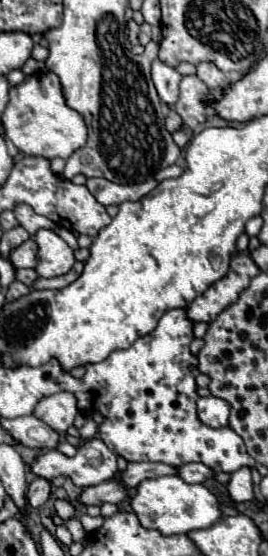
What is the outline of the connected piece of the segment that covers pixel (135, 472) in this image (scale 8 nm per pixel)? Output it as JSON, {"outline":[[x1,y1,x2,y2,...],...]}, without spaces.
{"outline":[[128,462,128,468,120,474,120,482,124,488,136,488,142,480,164,474,176,474,176,468,156,462]]}

